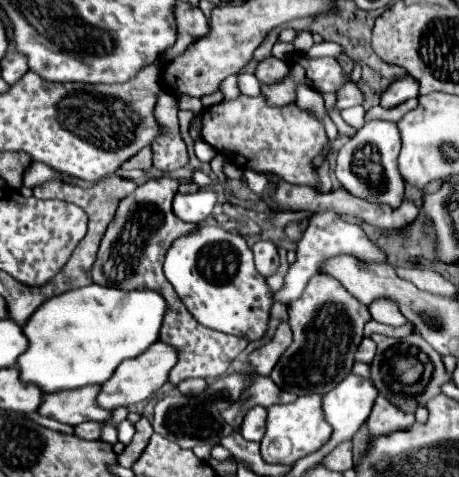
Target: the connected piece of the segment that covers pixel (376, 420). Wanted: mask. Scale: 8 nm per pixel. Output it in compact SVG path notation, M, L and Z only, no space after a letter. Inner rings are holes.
M379 396L375 400L375 408L367 418L371 436L387 436L391 432L409 428L413 422L415 422L413 412L403 412L399 406L391 404L385 396Z

